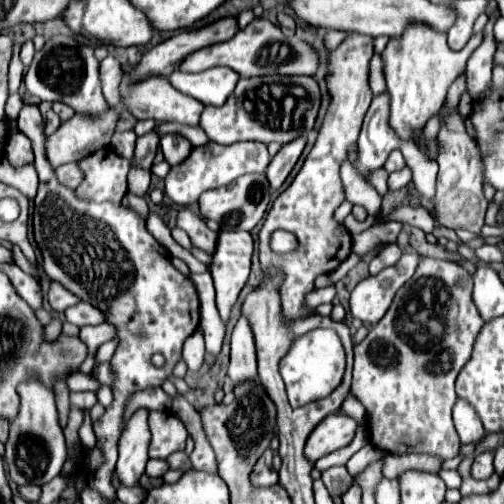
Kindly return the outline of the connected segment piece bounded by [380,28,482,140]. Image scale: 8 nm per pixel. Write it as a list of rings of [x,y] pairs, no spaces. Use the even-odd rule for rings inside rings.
[[[412,28],[404,40],[390,40],[384,48],[384,80],[386,92],[390,94],[390,128],[402,140],[412,140],[416,130],[422,130],[426,122],[440,110],[448,86],[456,80],[456,76],[466,68],[468,56],[482,42],[482,34],[470,38],[468,46],[460,52],[454,52],[446,44],[446,34],[436,36],[436,32],[428,32],[428,28]]]

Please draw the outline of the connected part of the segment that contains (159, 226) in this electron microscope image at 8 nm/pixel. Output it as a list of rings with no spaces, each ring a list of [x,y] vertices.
[[[150,212],[150,214],[148,214],[148,218],[146,218],[146,230],[148,230],[172,256],[184,260],[192,272],[206,272],[206,270],[208,270],[208,268],[206,268],[202,262],[198,262],[188,250],[184,250],[182,246],[178,246],[178,244],[172,240],[168,226],[162,222],[162,218],[160,218],[156,212]]]

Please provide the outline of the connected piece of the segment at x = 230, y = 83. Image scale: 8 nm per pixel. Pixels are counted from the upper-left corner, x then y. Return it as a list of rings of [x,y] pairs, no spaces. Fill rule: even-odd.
[[[214,66],[196,74],[176,70],[168,76],[170,84],[178,92],[192,96],[210,106],[222,106],[226,98],[232,94],[238,78],[240,76],[232,68],[226,68],[226,66]]]

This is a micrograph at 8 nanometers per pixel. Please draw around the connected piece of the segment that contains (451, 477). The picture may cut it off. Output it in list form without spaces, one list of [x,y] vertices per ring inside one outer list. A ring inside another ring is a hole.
[[[440,470],[438,476],[446,482],[448,488],[460,488],[460,476],[456,470]]]

